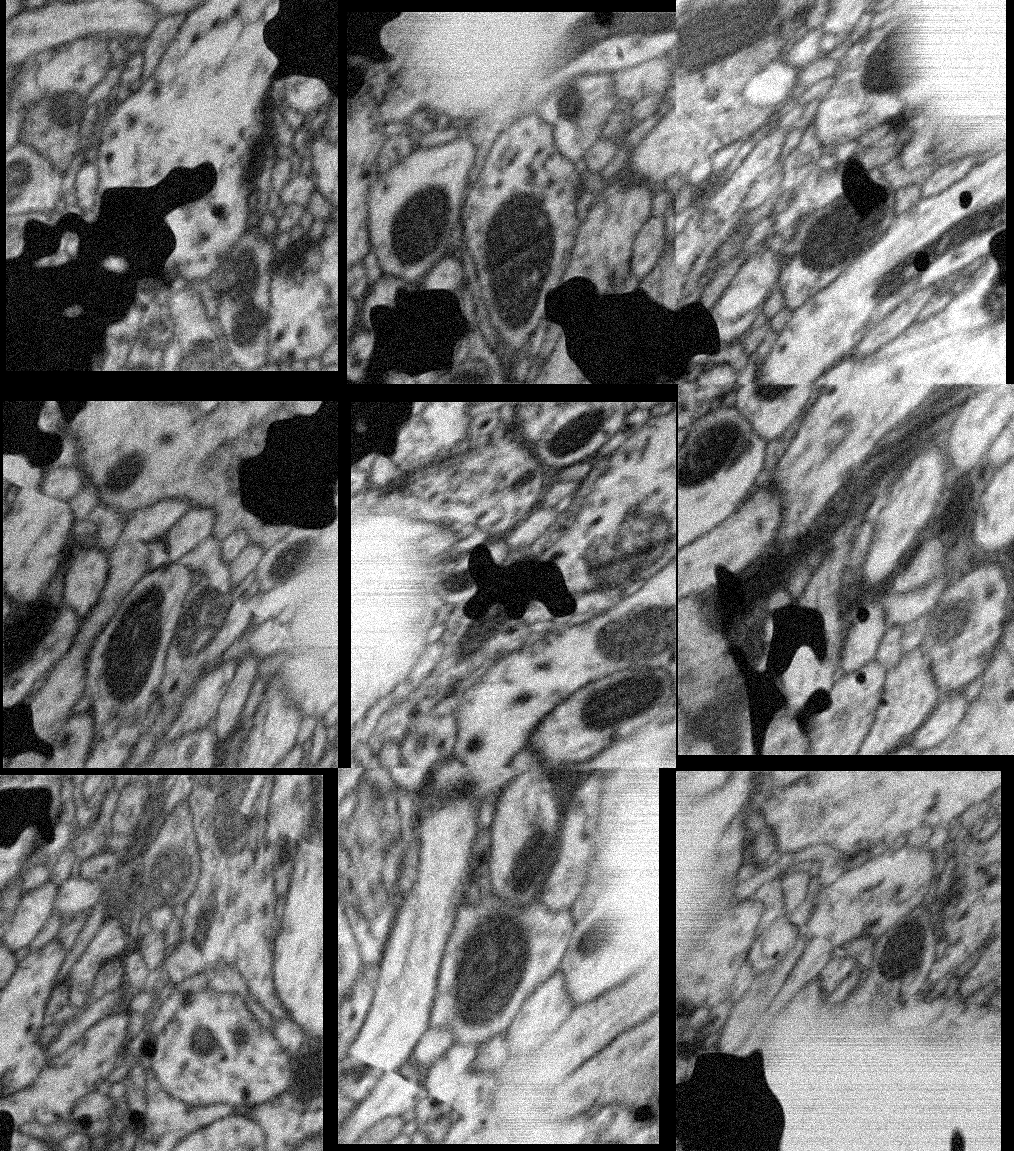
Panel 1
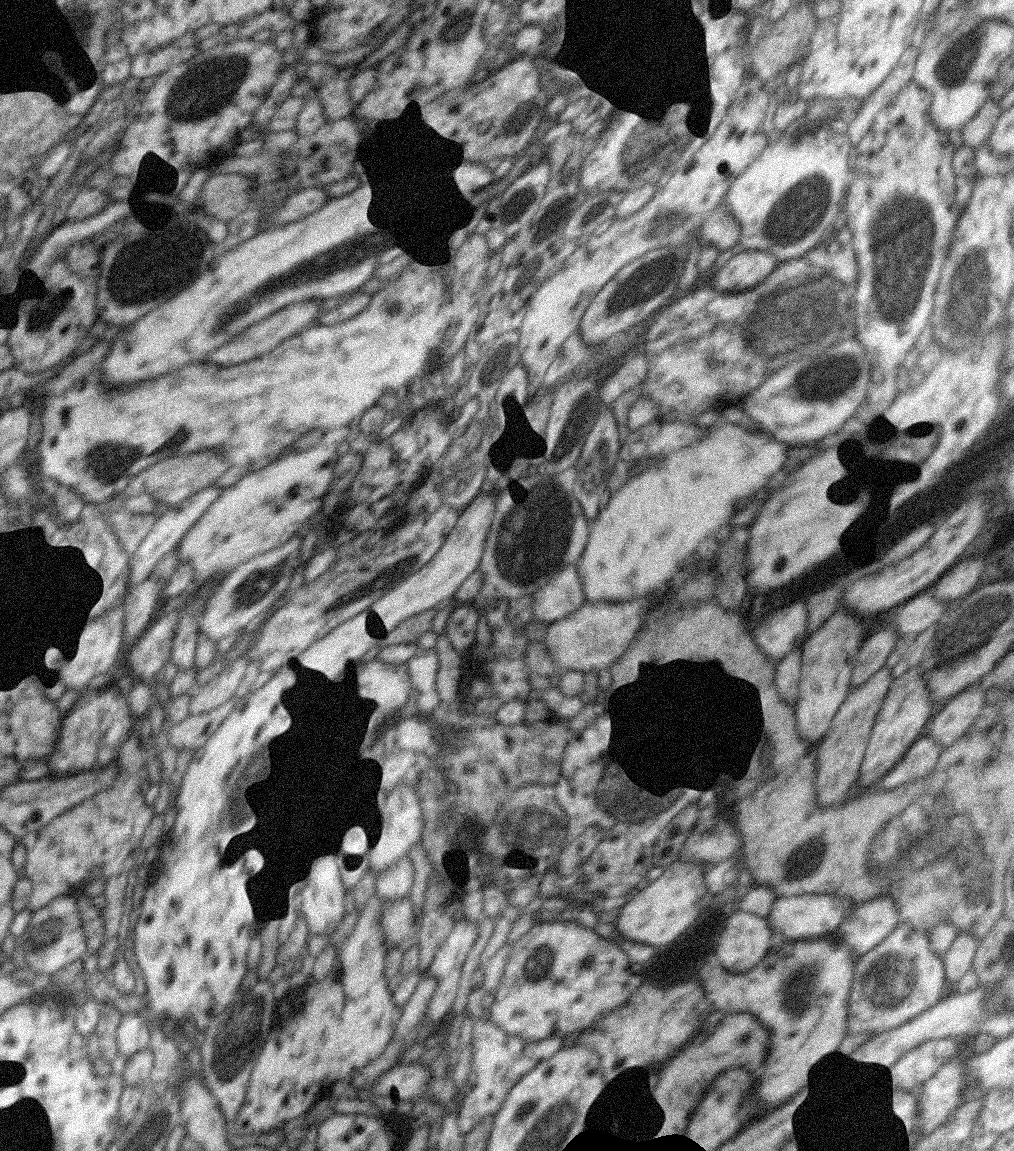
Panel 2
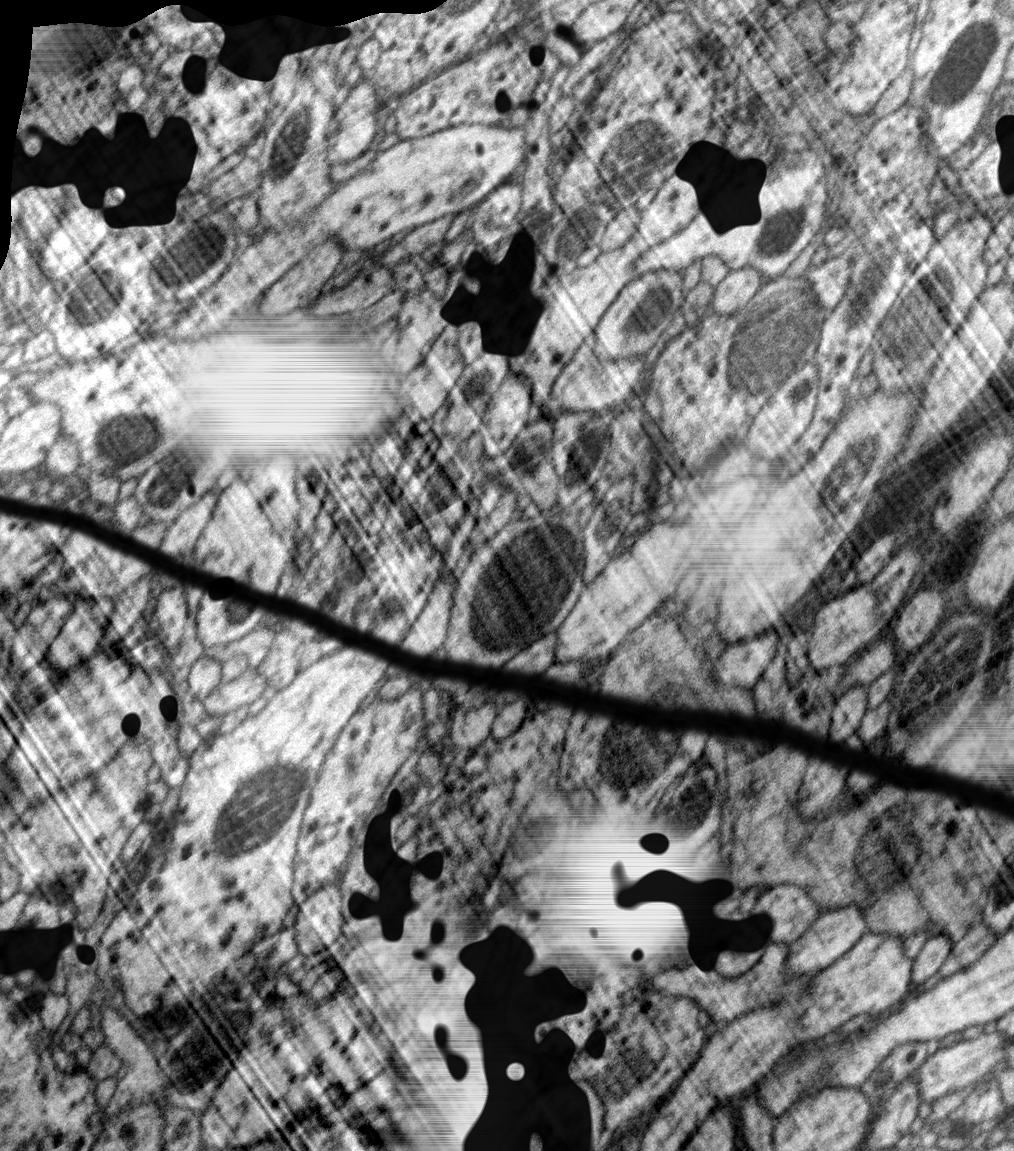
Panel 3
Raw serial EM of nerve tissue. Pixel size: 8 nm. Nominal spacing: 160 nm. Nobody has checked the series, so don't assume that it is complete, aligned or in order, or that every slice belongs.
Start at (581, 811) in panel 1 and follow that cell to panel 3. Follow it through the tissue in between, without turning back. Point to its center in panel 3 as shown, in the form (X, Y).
(601, 536)

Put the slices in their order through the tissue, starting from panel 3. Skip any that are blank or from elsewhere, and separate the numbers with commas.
3, 2, 1

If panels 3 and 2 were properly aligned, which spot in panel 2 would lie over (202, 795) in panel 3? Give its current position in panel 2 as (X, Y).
(203, 786)

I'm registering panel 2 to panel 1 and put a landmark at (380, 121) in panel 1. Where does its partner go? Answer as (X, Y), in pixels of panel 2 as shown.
(769, 116)

